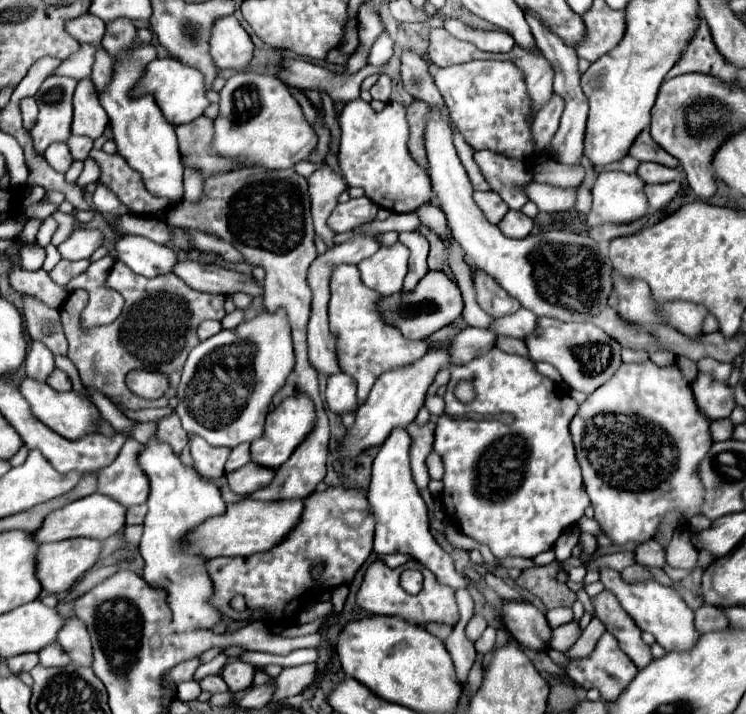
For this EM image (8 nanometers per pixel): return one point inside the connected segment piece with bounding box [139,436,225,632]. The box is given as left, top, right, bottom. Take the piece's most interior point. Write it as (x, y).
(179, 499)

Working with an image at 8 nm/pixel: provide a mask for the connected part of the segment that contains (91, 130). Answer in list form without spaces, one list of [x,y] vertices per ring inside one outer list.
[[[89,78],[79,80],[73,96],[73,108],[75,114],[73,114],[71,132],[97,140],[103,134],[109,118],[107,112],[101,108],[97,100],[97,90]]]

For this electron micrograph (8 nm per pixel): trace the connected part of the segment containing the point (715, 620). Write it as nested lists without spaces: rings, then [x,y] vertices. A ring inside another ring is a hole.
[[[701,606],[695,610],[695,628],[699,632],[715,632],[715,630],[723,630],[729,626],[729,618],[721,608],[715,606]]]

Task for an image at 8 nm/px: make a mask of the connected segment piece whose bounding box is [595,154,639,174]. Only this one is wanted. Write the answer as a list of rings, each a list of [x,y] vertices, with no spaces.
[[[628,154],[623,160],[619,160],[619,162],[611,163],[609,166],[605,166],[605,168],[595,168],[595,170],[597,172],[618,170],[627,172],[627,174],[633,174],[633,172],[637,172],[637,168],[639,168],[639,160]]]

